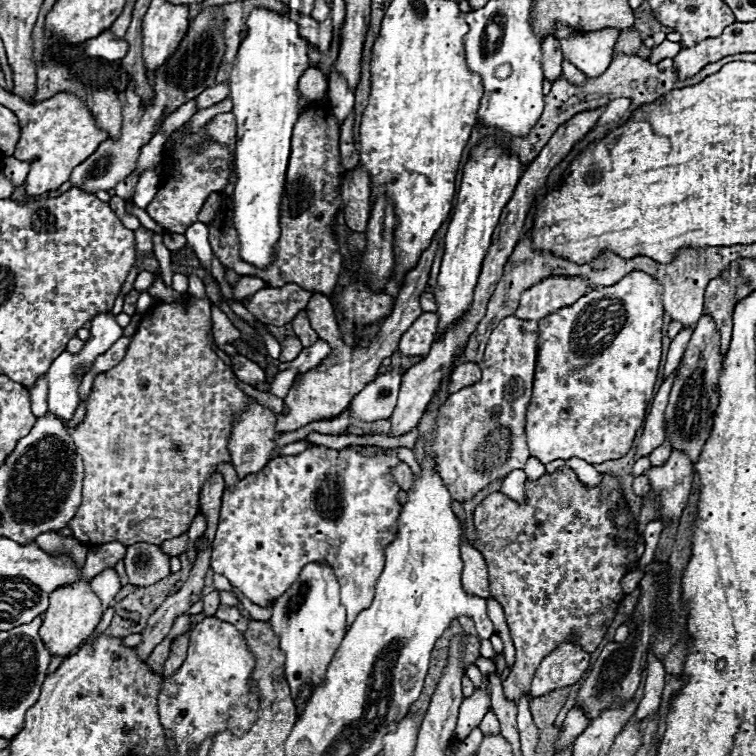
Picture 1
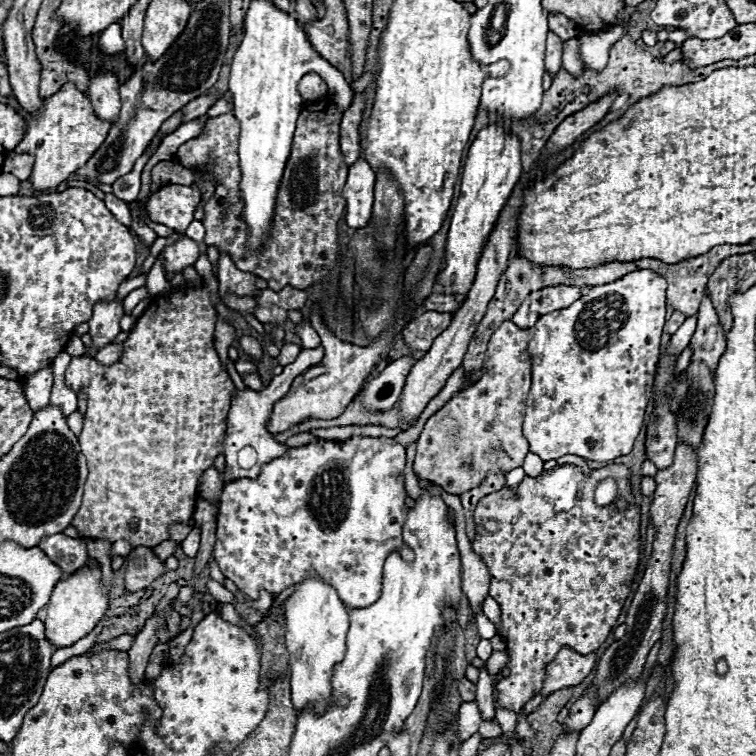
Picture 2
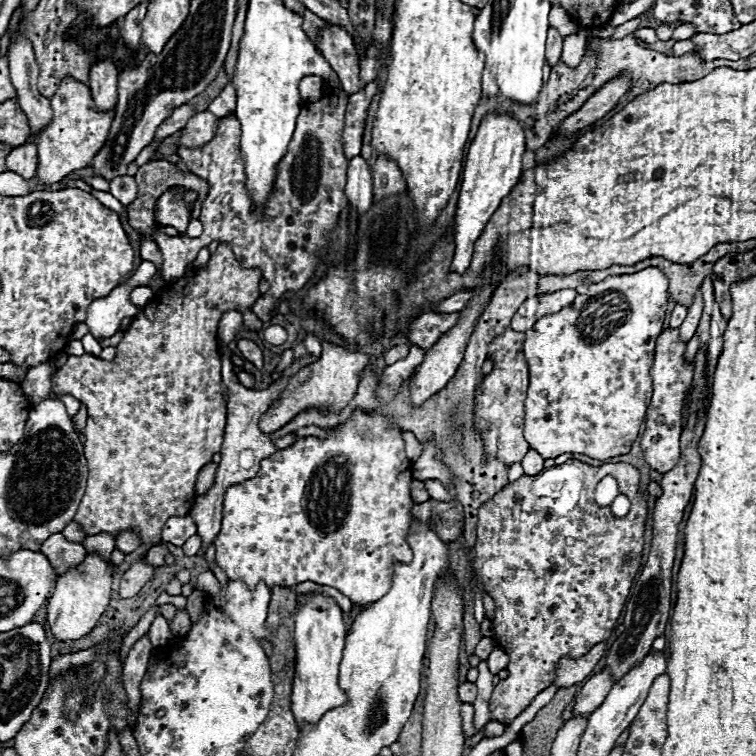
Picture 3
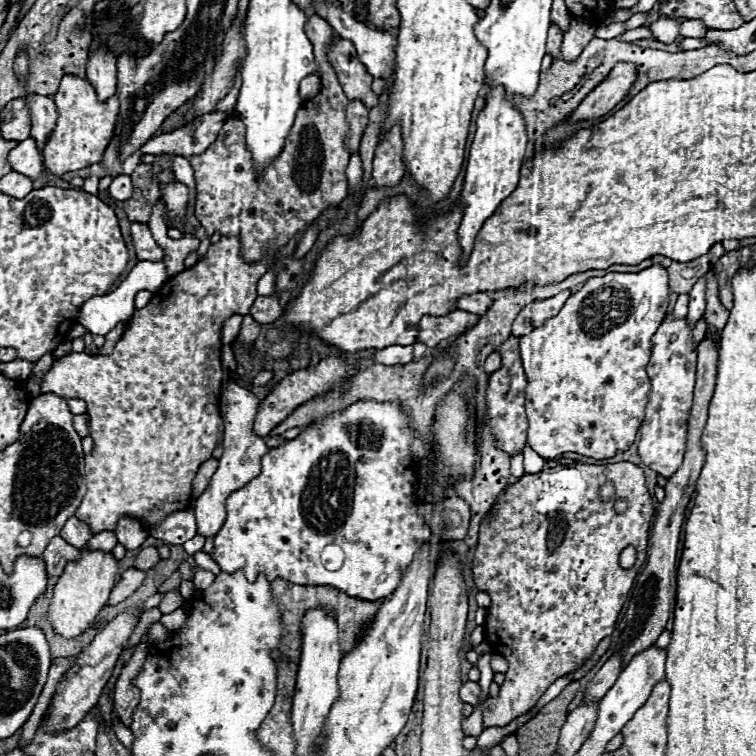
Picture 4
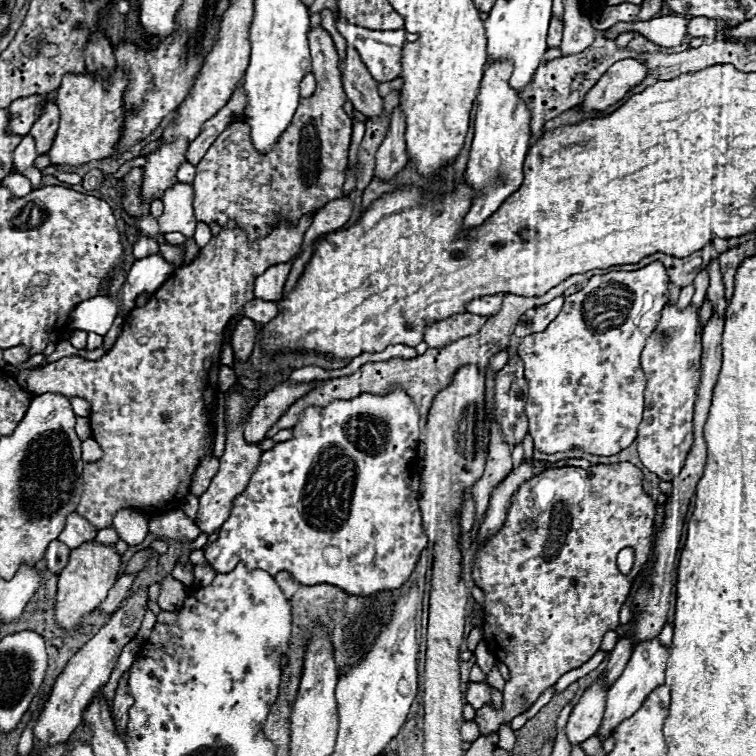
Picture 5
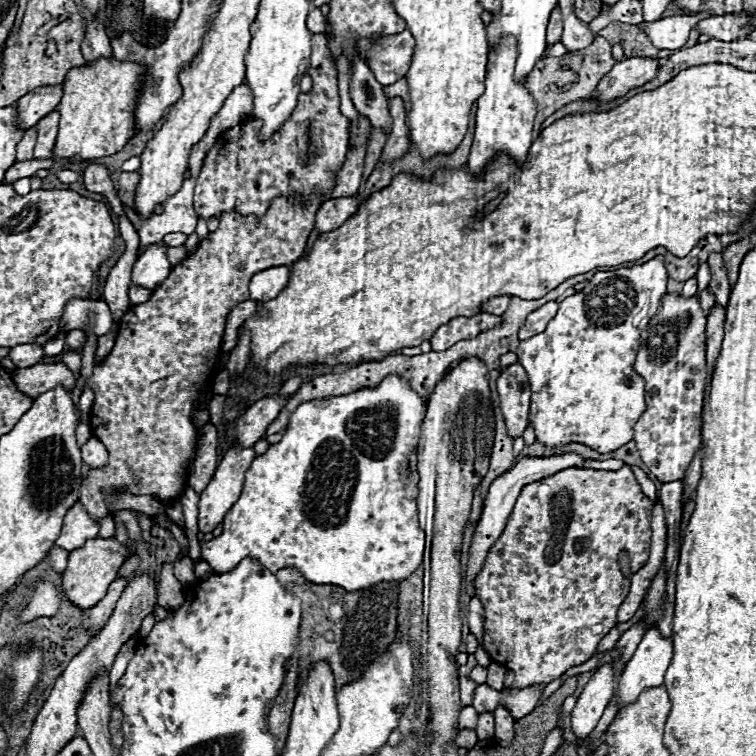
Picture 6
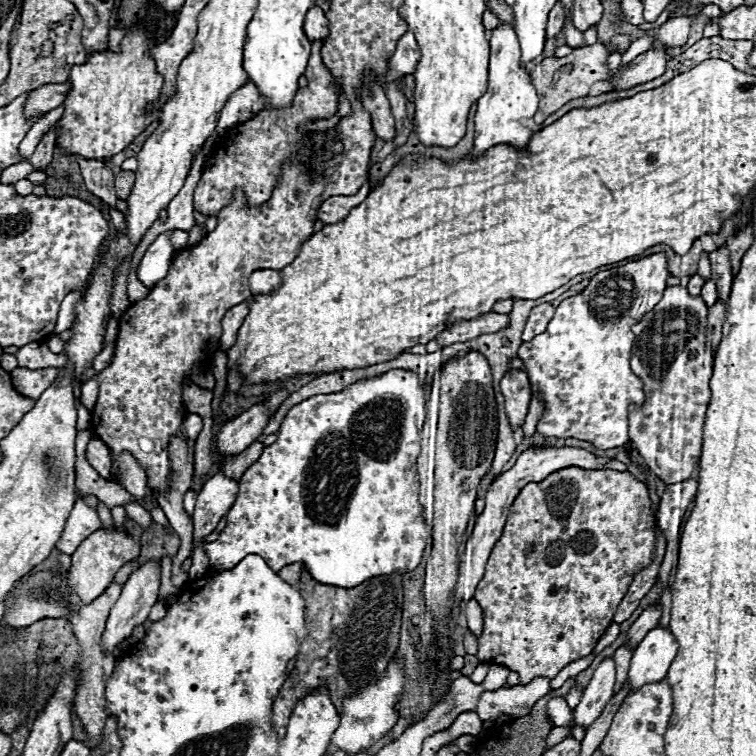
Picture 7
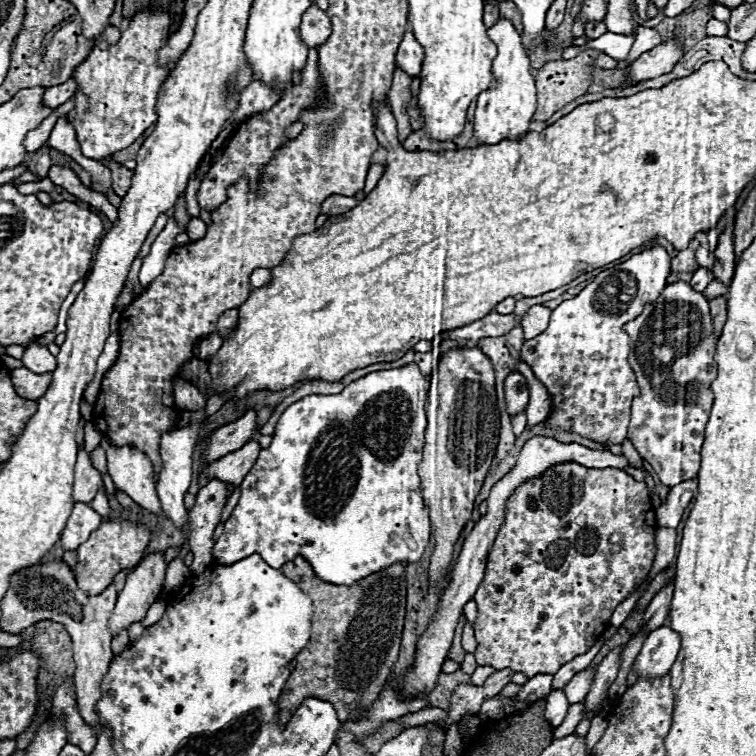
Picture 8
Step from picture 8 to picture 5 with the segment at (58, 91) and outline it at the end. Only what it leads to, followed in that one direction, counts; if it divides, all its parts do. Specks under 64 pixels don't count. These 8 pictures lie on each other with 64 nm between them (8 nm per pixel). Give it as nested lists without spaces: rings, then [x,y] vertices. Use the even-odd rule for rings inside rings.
[[[34,94],[28,98],[18,98],[14,100],[6,110],[10,112],[10,124],[8,124],[8,132],[14,132],[16,136],[26,136],[28,130],[32,128],[34,120],[40,114],[40,106],[44,104],[44,100],[52,100],[54,94]]]

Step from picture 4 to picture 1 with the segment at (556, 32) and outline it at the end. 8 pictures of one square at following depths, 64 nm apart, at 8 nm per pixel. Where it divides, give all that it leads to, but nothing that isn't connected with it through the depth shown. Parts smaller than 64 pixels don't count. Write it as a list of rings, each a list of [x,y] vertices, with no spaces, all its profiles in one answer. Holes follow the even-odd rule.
[[[548,36],[542,42],[542,70],[544,70],[544,78],[554,82],[562,76],[562,52],[560,52],[560,42],[558,38]]]

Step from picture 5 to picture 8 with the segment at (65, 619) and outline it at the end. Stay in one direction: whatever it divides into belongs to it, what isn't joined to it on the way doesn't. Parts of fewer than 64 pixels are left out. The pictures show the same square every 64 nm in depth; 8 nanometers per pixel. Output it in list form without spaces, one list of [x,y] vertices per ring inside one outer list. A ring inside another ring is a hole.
[[[112,518],[110,522],[102,522],[100,528],[94,530],[90,538],[78,546],[76,566],[72,568],[78,588],[88,596],[104,592],[106,586],[112,584],[114,576],[122,568],[132,568],[144,558],[144,548],[148,542],[150,542],[150,530],[144,524],[132,524],[122,518]]]

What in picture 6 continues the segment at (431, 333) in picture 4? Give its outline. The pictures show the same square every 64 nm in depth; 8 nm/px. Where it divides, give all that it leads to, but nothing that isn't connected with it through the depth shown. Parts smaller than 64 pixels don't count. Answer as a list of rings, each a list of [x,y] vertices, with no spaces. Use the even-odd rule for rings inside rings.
[[[476,314],[476,316],[458,316],[454,320],[450,320],[448,324],[442,324],[442,328],[438,328],[434,332],[434,336],[430,338],[432,350],[442,352],[446,348],[450,348],[452,344],[460,342],[460,340],[468,340],[478,336],[482,330],[488,330],[492,326],[496,326],[498,316],[490,316],[490,314]]]

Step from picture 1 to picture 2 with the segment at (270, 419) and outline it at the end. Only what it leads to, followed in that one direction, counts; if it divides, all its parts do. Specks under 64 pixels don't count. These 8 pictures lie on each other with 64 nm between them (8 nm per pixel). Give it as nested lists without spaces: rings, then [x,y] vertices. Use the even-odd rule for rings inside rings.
[[[312,348],[312,350],[302,350],[298,354],[298,358],[284,366],[282,374],[274,376],[274,380],[268,384],[268,388],[264,388],[262,392],[254,392],[254,390],[236,390],[236,396],[232,398],[232,408],[228,412],[228,430],[226,430],[226,440],[224,440],[224,456],[226,456],[226,470],[222,472],[222,480],[224,484],[230,480],[238,480],[238,478],[254,478],[258,476],[262,464],[266,464],[266,460],[274,460],[274,456],[282,456],[282,452],[288,450],[288,446],[280,444],[274,440],[274,436],[268,432],[268,422],[270,422],[270,412],[276,400],[280,400],[282,396],[286,396],[286,392],[290,390],[290,384],[296,376],[300,376],[302,372],[306,372],[306,368],[312,368],[314,364],[318,364],[324,356],[324,348]],[[246,446],[252,446],[258,452],[258,462],[252,468],[240,468],[238,466],[238,452]]]

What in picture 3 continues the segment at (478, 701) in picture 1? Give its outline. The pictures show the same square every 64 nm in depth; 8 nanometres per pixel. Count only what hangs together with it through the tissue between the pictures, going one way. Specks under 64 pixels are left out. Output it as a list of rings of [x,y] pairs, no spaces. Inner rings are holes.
[[[464,702],[462,704],[462,730],[464,730],[464,736],[474,736],[476,734],[476,726],[474,726],[474,706]]]

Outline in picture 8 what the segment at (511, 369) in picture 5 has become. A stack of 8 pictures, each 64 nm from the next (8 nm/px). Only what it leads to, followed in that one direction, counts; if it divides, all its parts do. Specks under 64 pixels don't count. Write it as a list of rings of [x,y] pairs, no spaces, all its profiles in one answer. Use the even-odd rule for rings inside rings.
[[[512,372],[510,376],[506,376],[504,392],[506,392],[506,406],[508,406],[510,416],[516,416],[516,414],[526,410],[526,406],[528,406],[528,384],[520,372]]]

